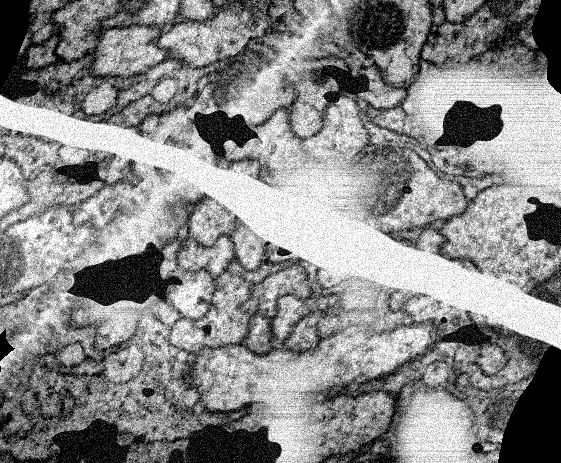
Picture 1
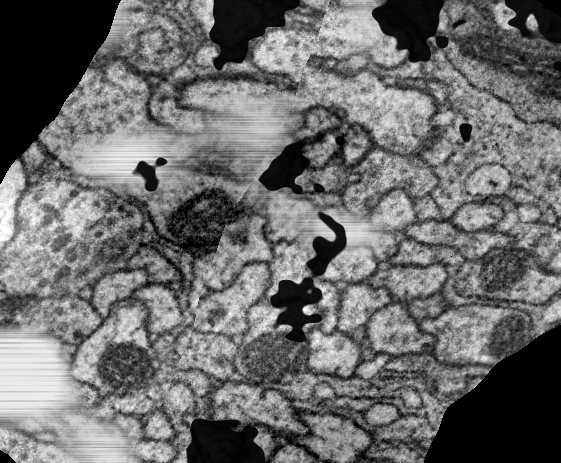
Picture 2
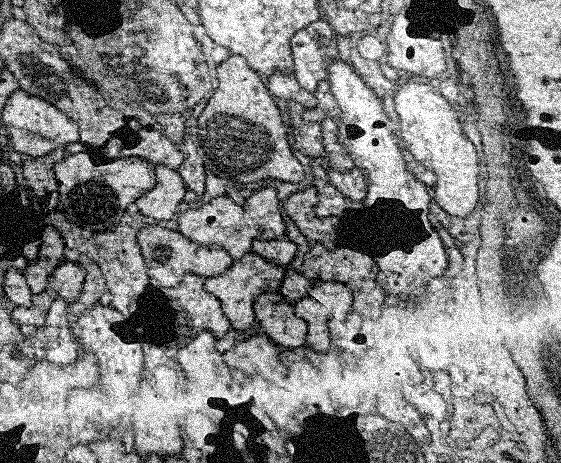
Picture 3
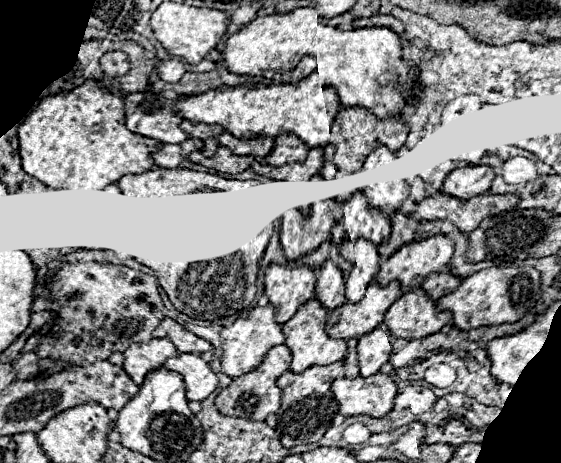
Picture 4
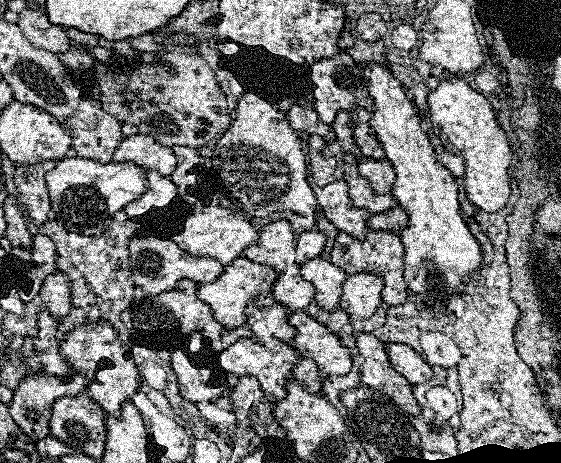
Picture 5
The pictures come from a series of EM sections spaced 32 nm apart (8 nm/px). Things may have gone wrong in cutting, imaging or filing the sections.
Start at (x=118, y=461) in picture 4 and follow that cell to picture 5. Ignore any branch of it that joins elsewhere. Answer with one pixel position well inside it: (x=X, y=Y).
(x=29, y=179)

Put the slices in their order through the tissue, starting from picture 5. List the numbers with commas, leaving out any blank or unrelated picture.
5, 4, 3, 1, 2

